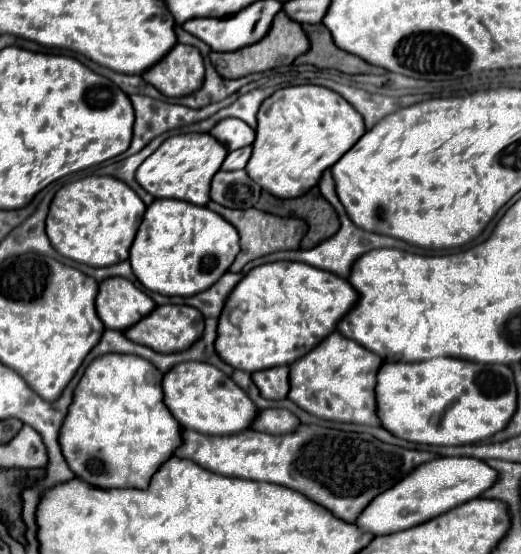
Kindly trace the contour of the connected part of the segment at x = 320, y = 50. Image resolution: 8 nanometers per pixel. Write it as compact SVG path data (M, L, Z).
M318 23L318 25L304 25L306 35L310 37L310 51L304 53L302 57L298 57L300 63L310 63L310 65L320 65L320 69L338 69L342 73L348 75L356 75L356 73L374 73L374 75L382 75L386 73L380 67L374 67L366 61L362 61L356 55L350 55L346 51L340 51L334 41L330 31Z

